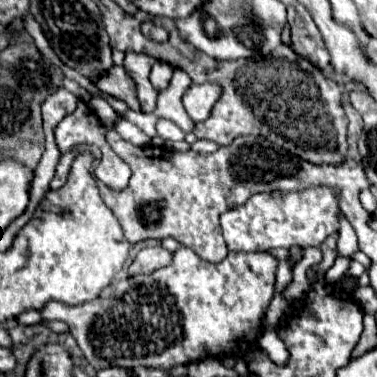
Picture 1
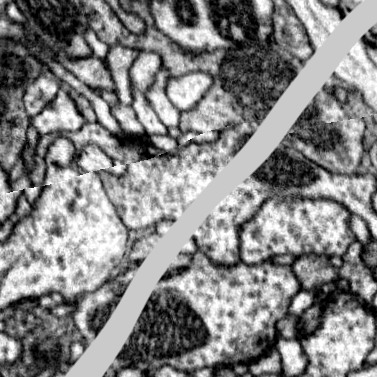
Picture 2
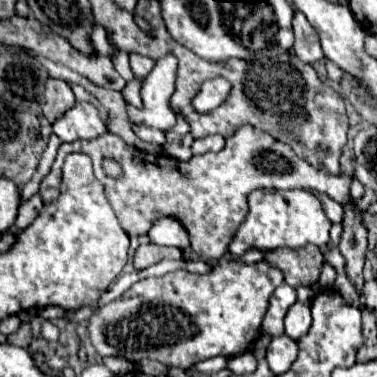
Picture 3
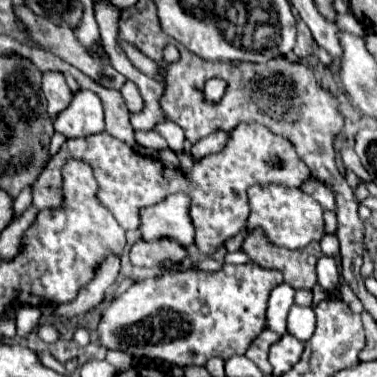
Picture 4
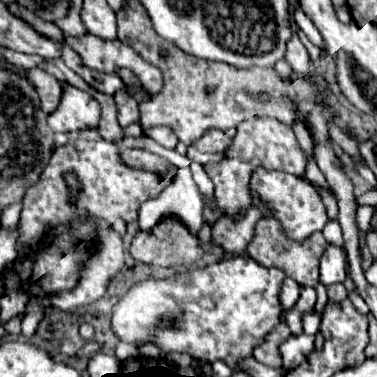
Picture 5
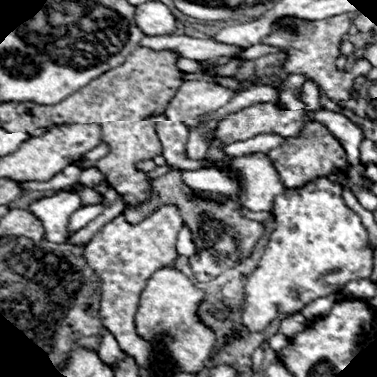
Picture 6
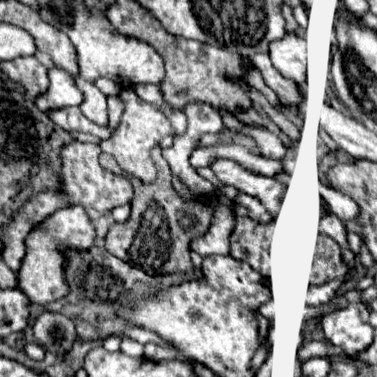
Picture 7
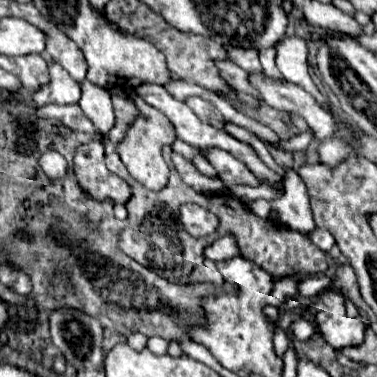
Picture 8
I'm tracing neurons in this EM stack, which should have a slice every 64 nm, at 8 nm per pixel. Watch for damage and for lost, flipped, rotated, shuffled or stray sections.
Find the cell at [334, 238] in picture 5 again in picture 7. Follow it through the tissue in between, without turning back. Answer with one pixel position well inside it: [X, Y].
[343, 206]

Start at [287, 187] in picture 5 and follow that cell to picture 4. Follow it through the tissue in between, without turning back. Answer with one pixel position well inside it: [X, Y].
[290, 217]

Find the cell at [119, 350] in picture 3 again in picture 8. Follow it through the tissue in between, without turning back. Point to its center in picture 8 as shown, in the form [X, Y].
[237, 333]

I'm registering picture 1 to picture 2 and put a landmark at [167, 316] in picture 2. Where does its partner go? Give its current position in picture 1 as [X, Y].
[153, 311]

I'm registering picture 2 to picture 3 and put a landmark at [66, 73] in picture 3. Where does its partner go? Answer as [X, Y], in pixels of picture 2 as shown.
[51, 67]

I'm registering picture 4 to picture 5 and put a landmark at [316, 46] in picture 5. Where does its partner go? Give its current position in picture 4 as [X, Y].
[321, 42]

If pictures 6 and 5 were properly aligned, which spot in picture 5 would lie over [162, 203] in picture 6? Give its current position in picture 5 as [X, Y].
[149, 177]

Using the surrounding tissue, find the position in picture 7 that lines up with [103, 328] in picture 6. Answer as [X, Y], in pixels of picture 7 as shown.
[9, 208]

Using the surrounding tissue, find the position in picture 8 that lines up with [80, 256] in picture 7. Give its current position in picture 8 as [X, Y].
[100, 260]

